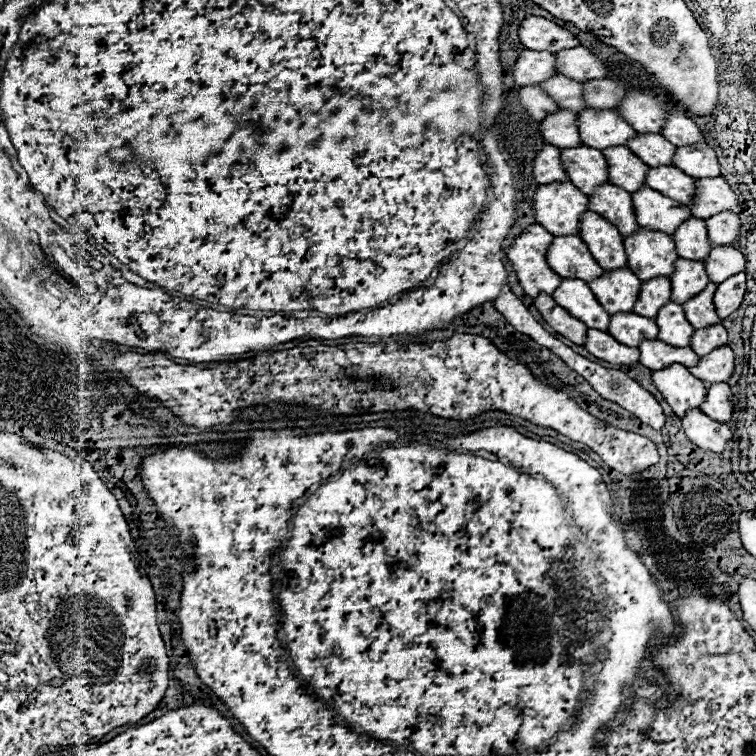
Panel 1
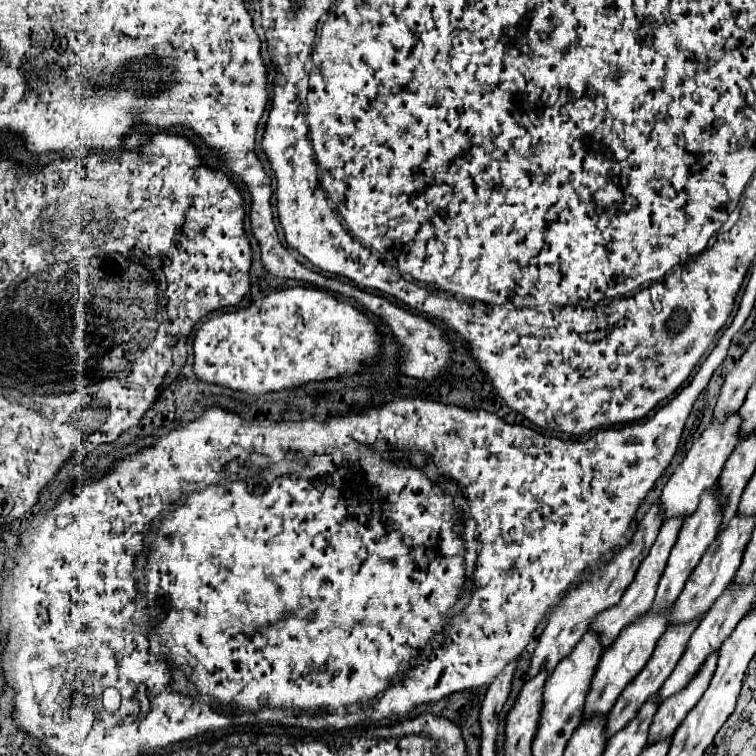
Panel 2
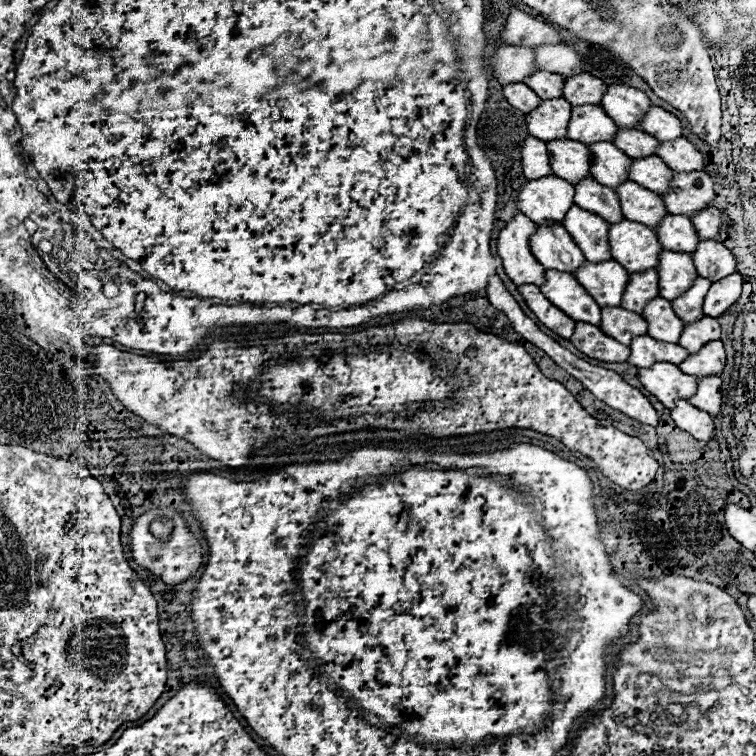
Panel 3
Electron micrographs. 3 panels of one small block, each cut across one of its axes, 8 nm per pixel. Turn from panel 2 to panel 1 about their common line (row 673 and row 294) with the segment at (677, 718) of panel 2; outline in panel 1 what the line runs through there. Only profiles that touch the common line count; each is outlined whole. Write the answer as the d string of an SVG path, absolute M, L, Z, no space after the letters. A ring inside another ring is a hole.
M710 282L700 294L696 294L692 300L684 304L686 318L694 328L722 324L722 318L716 314L716 308L714 308L714 292L716 292L716 284Z

